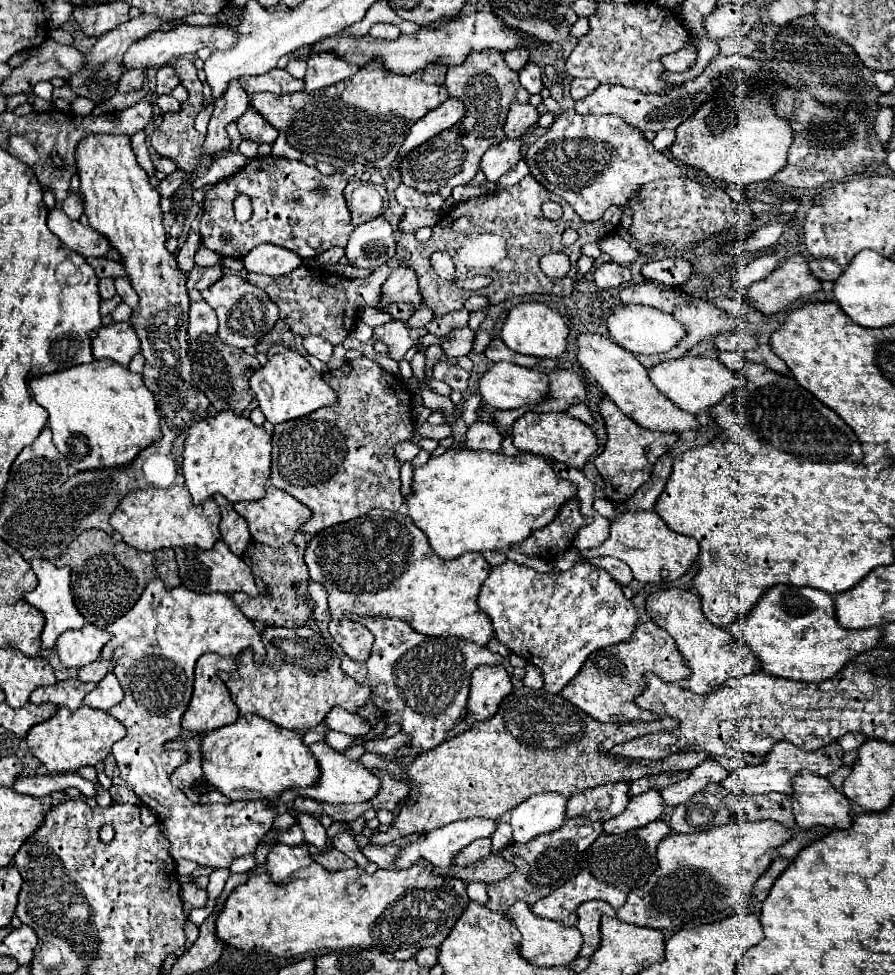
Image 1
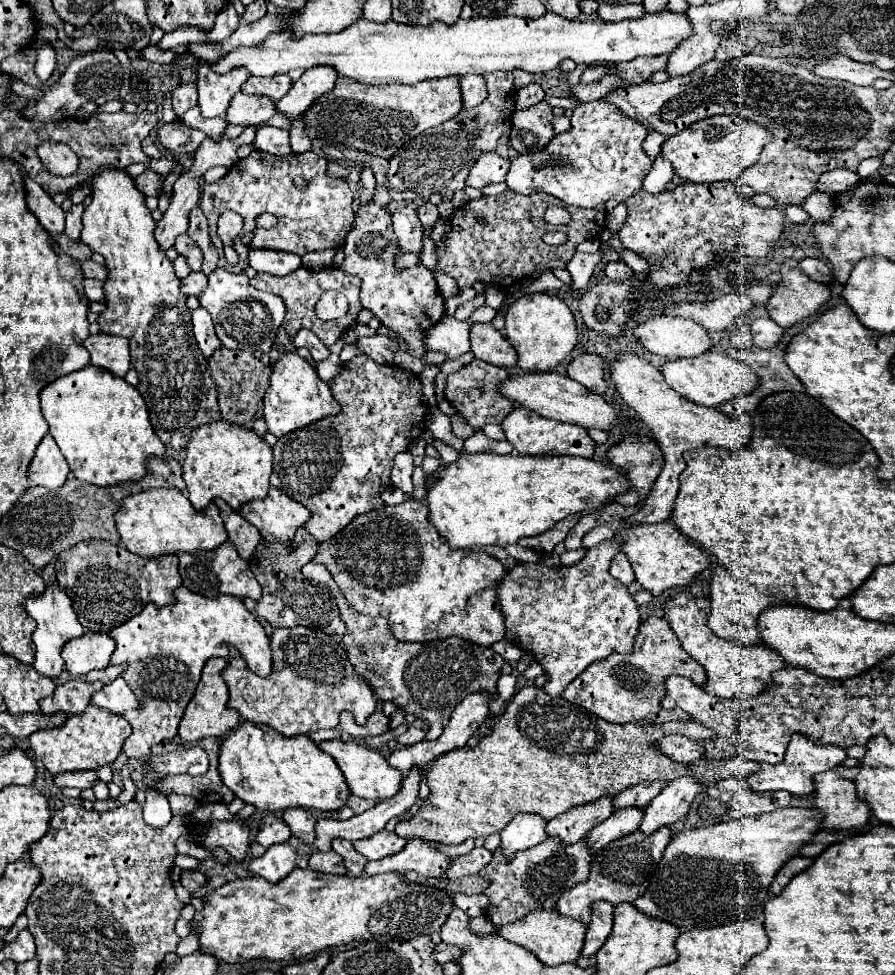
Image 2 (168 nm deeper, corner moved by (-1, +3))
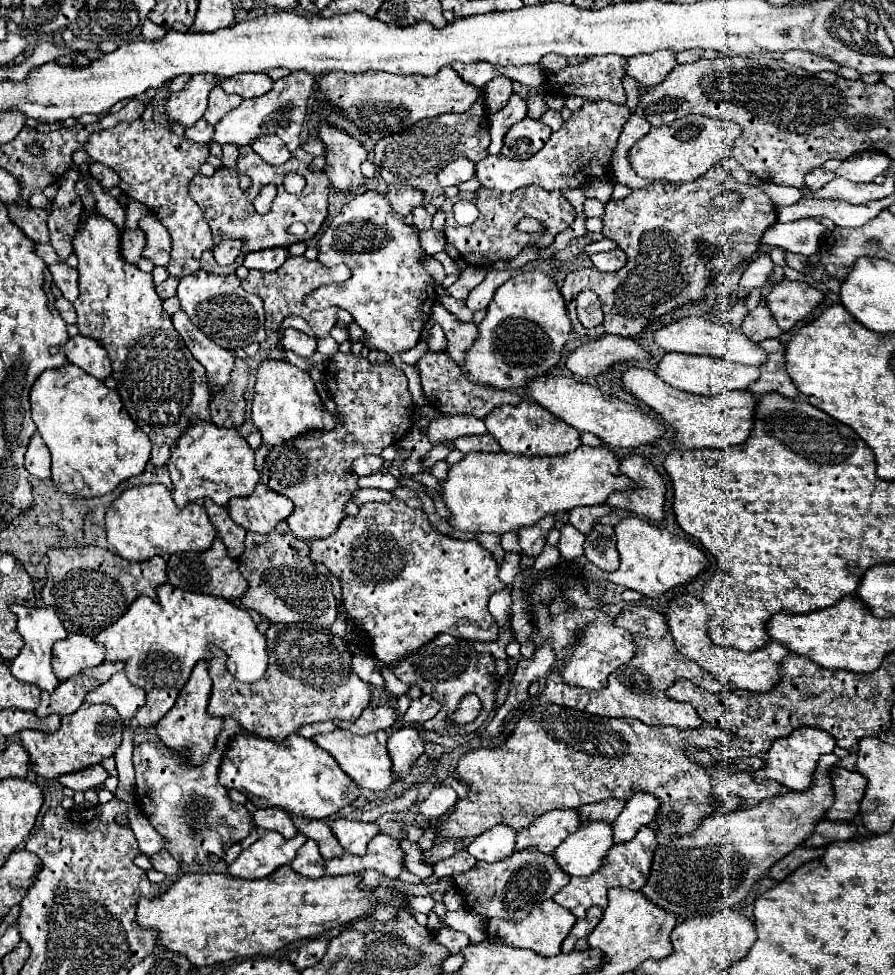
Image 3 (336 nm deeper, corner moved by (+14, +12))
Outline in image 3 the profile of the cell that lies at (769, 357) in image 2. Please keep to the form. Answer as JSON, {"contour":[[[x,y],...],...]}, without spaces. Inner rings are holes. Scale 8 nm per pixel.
{"contour":[[[763,340],[759,346],[767,352],[767,362],[759,366],[761,378],[753,382],[747,392],[753,396],[763,396],[767,392],[781,392],[785,396],[797,396],[797,388],[785,370],[785,346],[779,340]]]}

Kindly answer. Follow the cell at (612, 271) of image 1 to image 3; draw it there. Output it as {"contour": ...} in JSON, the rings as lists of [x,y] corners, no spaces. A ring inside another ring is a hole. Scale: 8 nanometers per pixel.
{"contour":[[[615,248],[615,250],[609,250],[609,252],[601,252],[601,254],[591,254],[589,256],[593,266],[601,272],[613,272],[613,270],[619,270],[623,264],[625,264],[625,252]]]}

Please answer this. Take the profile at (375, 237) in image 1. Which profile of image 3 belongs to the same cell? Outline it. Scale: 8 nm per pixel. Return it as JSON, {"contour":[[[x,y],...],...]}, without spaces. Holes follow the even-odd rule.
{"contour":[[[367,190],[363,194],[355,194],[333,218],[317,244],[317,260],[323,266],[347,264],[351,278],[343,284],[328,284],[313,290],[305,298],[305,306],[311,310],[323,310],[329,306],[347,310],[367,332],[363,342],[369,348],[377,348],[387,354],[401,354],[413,348],[431,316],[433,304],[437,302],[431,276],[419,264],[419,258],[425,252],[417,234],[419,230],[407,226],[379,192]]]}

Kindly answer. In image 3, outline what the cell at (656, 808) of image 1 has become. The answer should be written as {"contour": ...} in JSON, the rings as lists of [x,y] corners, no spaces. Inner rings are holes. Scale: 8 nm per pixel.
{"contour":[[[591,820],[557,846],[555,860],[569,876],[589,876],[601,868],[601,860],[611,844],[613,826],[605,820]]]}

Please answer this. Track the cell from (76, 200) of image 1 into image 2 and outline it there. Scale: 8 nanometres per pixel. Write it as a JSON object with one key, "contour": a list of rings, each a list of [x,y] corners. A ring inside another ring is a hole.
{"contour":[[[72,205],[70,211],[66,213],[66,229],[64,229],[64,233],[66,233],[72,241],[80,241],[82,211],[84,211],[84,205]]]}

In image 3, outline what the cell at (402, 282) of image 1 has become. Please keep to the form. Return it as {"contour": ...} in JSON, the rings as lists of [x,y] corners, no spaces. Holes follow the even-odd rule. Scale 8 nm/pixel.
{"contour":[[[389,186],[385,198],[389,200],[393,212],[407,216],[415,206],[421,206],[425,194],[413,186]]]}

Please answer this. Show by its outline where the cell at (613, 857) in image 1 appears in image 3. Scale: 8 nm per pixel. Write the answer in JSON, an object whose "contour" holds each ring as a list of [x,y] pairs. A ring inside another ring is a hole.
{"contour":[[[649,826],[639,828],[639,832],[635,834],[633,840],[623,842],[623,844],[613,844],[607,850],[607,856],[603,858],[603,866],[597,872],[593,872],[587,878],[573,876],[569,880],[569,884],[561,892],[557,892],[553,896],[553,900],[559,906],[563,906],[569,912],[573,912],[577,918],[583,918],[589,906],[601,906],[601,908],[607,906],[607,890],[609,888],[621,886],[621,888],[629,888],[629,890],[639,890],[645,884],[647,876],[649,876],[649,864],[651,864],[651,858],[653,858],[653,850],[655,848],[657,848],[655,832]]]}

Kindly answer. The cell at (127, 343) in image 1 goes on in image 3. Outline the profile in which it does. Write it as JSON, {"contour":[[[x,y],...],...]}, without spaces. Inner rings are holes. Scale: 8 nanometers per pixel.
{"contour":[[[77,334],[65,342],[63,350],[71,364],[77,364],[91,376],[105,380],[111,374],[111,360],[99,340]]]}

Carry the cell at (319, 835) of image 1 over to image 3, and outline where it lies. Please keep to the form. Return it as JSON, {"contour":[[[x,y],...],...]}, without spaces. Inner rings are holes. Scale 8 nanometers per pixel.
{"contour":[[[261,808],[261,810],[255,810],[253,814],[253,820],[259,828],[265,828],[265,830],[277,830],[279,834],[283,834],[283,838],[293,838],[297,834],[297,828],[291,820],[291,814],[285,812],[283,808]]]}

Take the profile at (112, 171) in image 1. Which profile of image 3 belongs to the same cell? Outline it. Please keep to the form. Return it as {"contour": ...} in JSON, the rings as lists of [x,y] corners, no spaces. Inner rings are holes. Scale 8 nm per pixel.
{"contour":[[[99,212],[81,214],[81,222],[73,236],[73,248],[79,258],[79,298],[75,300],[77,328],[79,334],[99,340],[109,352],[113,364],[113,378],[117,380],[117,392],[123,398],[125,410],[135,420],[135,424],[151,438],[153,452],[151,462],[155,466],[167,464],[171,456],[171,446],[185,432],[191,420],[209,420],[209,380],[205,368],[191,356],[175,330],[171,316],[163,310],[163,300],[155,292],[153,276],[141,272],[135,264],[129,264],[121,256],[121,230]]]}

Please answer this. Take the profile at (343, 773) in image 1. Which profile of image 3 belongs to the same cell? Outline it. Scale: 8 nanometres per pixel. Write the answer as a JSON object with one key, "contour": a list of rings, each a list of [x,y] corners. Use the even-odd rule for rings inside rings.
{"contour":[[[335,730],[331,734],[317,734],[313,738],[313,742],[317,746],[321,746],[323,750],[327,750],[337,760],[341,770],[359,788],[387,790],[395,782],[395,776],[391,772],[391,758],[389,758],[389,752],[387,752],[387,734],[383,730],[375,732],[375,734],[367,734],[367,736],[357,736],[349,730]]]}

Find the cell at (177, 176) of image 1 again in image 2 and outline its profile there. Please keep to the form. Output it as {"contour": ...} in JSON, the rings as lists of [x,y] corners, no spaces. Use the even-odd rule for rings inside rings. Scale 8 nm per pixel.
{"contour":[[[144,171],[142,175],[136,175],[132,179],[134,179],[134,185],[136,185],[136,189],[140,193],[152,195],[152,197],[156,197],[156,193],[158,193],[158,189],[162,185],[162,179],[156,173],[150,173],[150,171]]]}

